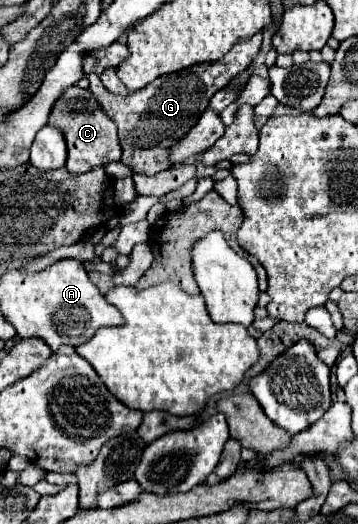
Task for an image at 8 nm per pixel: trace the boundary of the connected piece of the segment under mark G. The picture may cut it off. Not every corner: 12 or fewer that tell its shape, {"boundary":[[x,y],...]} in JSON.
{"boundary":[[262,33],[218,61],[160,75],[128,95],[90,89],[118,123],[122,163],[168,169],[166,147],[260,53]]}

